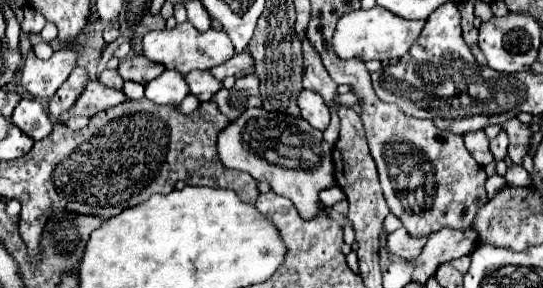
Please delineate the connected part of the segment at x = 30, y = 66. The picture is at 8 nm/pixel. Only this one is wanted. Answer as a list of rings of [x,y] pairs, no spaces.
[[[61,47],[53,53],[53,57],[40,60],[33,53],[25,57],[23,69],[19,71],[19,85],[23,91],[27,91],[31,97],[53,97],[55,91],[61,87],[61,83],[69,77],[69,73],[75,67],[77,49],[73,47]]]

